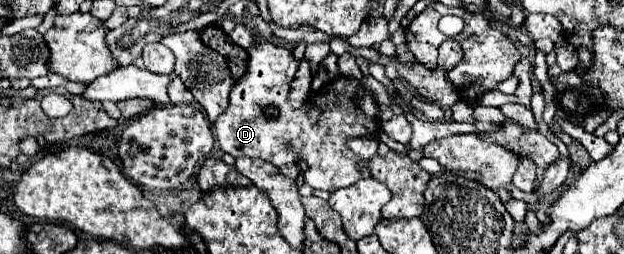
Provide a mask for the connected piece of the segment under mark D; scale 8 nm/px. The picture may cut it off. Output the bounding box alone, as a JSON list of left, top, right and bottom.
[215,36,377,192]

